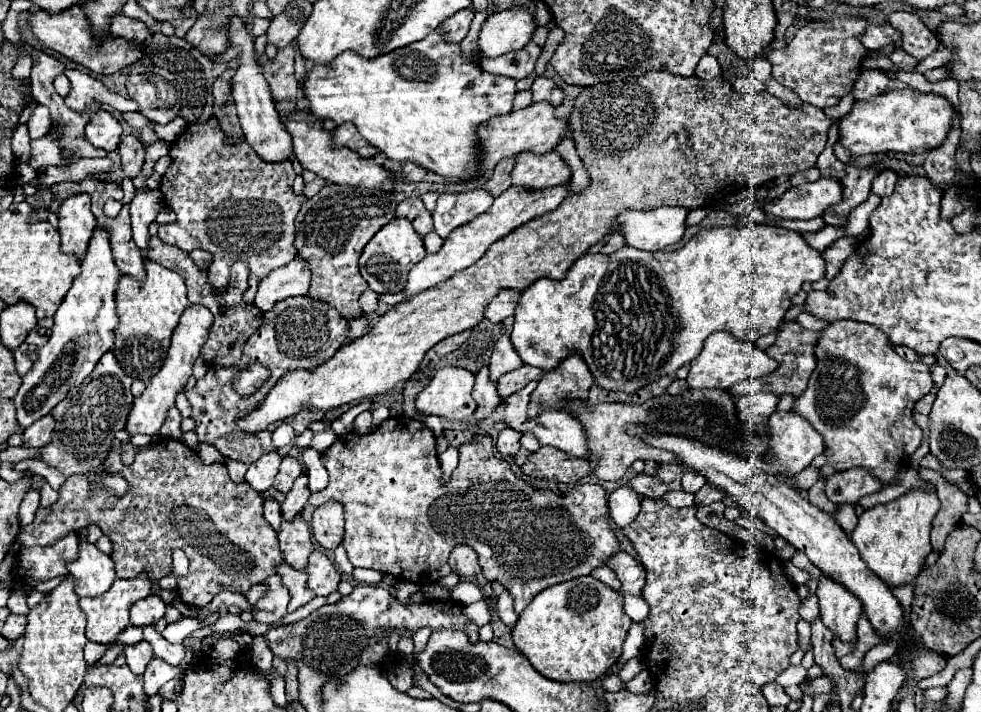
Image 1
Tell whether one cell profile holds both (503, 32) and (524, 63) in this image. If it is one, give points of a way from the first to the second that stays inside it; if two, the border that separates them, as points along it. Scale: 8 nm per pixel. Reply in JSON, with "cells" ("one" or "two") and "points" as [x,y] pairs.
{"cells":"two","points":[[482,59],[496,58],[510,51],[517,51],[532,41]]}

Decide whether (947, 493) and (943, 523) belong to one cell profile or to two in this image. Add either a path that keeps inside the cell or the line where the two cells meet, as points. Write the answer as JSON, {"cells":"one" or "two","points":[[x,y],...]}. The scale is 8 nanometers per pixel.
{"cells":"one","points":[[950,508]]}

